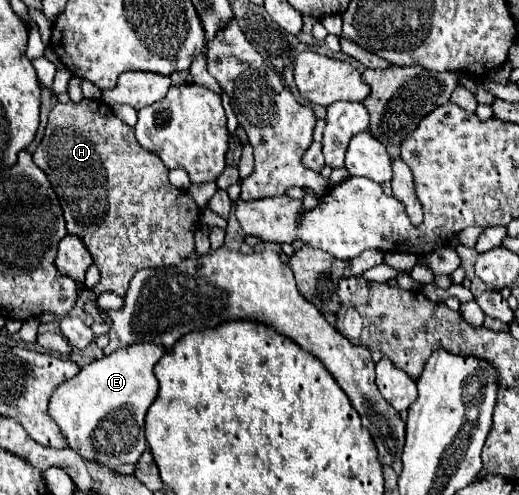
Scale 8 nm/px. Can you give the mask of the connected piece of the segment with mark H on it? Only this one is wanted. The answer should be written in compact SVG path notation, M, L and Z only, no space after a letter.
M83 98L77 104L57 104L49 114L45 136L37 146L33 160L51 180L63 208L67 232L75 232L85 248L97 248L93 260L97 260L97 268L101 270L101 282L93 288L95 294L113 292L123 296L135 272L143 268L177 266L195 252L193 234L199 226L199 206L193 198L183 198L183 192L171 186L167 178L169 170L161 164L161 158L141 148L133 128L123 124L105 102Z

